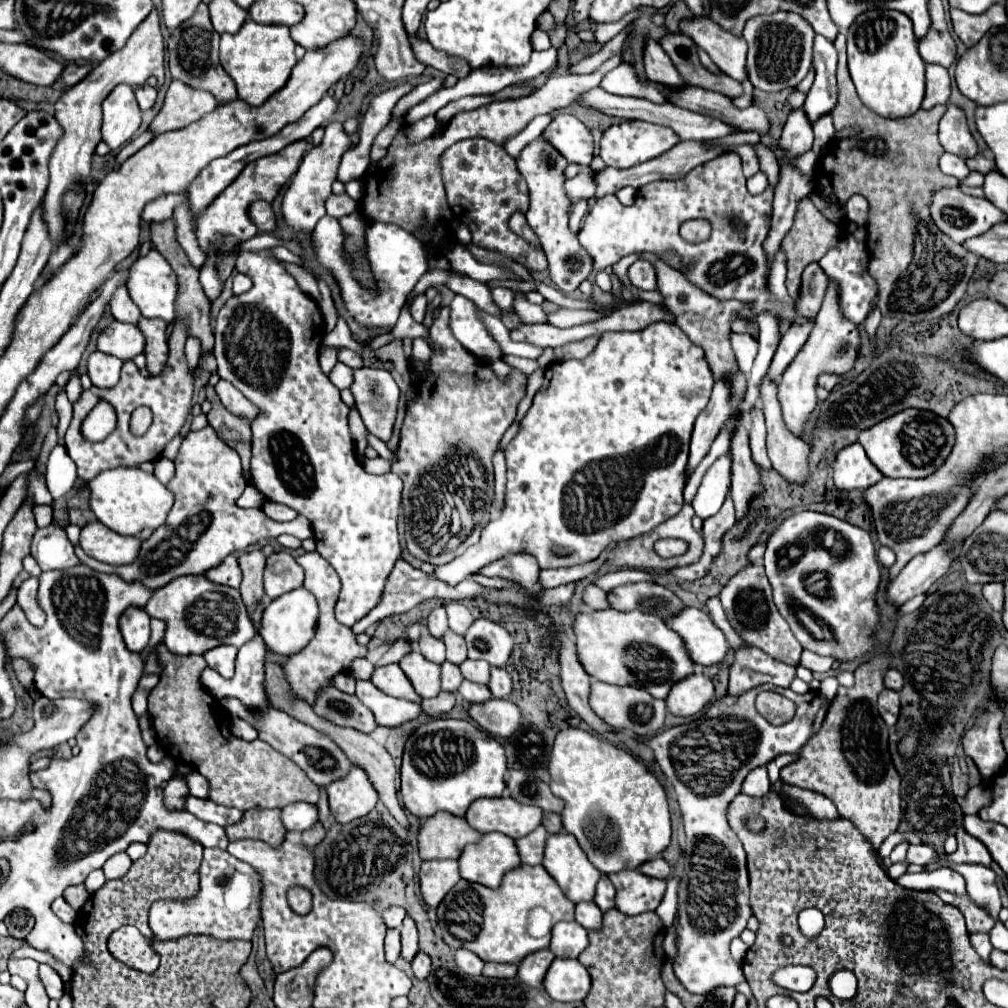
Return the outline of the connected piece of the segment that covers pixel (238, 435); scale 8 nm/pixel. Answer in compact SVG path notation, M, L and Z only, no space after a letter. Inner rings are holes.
M209 385L205 389L207 389L207 399L213 405L213 409L207 415L209 425L219 433L219 437L227 445L237 449L237 453L241 455L241 461L243 461L243 469L249 471L249 457L251 457L251 429L249 429L249 421L243 421L243 417L233 417L233 413L227 413L227 409L219 401L215 389L209 387Z

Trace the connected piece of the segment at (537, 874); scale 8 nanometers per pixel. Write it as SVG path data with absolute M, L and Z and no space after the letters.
M521 865L503 877L499 889L489 889L485 885L461 879L439 903L437 919L443 931L443 939L451 949L467 949L479 955L483 961L519 965L519 961L523 961L523 957L529 953L549 947L549 935L535 939L527 933L529 913L535 907L547 909L555 923L575 919L575 905L563 895L543 865Z

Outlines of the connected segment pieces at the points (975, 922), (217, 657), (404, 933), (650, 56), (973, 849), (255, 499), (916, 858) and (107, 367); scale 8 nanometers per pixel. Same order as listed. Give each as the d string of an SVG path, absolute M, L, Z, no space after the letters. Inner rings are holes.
M937 889L935 893L937 893L943 901L955 905L955 907L963 913L963 917L965 917L965 921L967 921L969 933L989 933L991 927L995 925L993 919L987 915L987 911L981 909L981 907L977 907L977 905L969 899L969 895L955 897L955 895L945 893L945 891L939 891L939 889Z
M219 645L219 647L203 653L207 666L213 668L222 677L233 677L235 655L237 655L237 649L231 645Z
M407 915L405 917L405 921L403 921L403 925L401 925L401 945L403 945L403 949L401 949L401 955L407 959L407 961L411 961L413 957L415 957L415 953L417 953L417 937L419 937L419 931L417 931L417 925L415 925L415 921L413 921L413 917L411 915Z
M645 37L643 63L645 63L645 75L651 81L657 81L657 83L661 83L665 87L681 87L681 85L685 85L681 75L677 73L675 65L671 63L669 55L651 37Z
M963 827L957 829L955 837L957 837L957 843L959 843L957 851L955 853L941 853L937 861L933 861L931 865L925 865L927 871L939 869L939 867L943 867L943 863L955 863L955 865L971 863L971 865L987 865L987 867L991 867L993 859L989 855L987 847L981 841L977 841L975 837L965 833Z
M249 483L247 487L245 487L245 491L243 491L243 495L237 499L237 505L239 507L259 507L259 503L261 503L261 499L263 499L263 495Z
M909 845L907 849L907 861L915 863L915 865L925 865L929 861L935 859L935 851L929 845Z
M95 351L89 357L89 365L87 365L87 373L91 377L91 383L99 389L115 387L119 381L121 365L123 365L121 359L113 357L113 355L105 355L101 351Z

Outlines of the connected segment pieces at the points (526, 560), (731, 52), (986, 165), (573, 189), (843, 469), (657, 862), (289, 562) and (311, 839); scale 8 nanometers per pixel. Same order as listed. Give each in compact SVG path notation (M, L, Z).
M511 553L511 557L501 557L499 561L493 561L491 565L485 565L481 569L483 575L487 577L503 577L503 579L513 579L527 591L541 591L543 587L537 583L539 575L539 565L535 557L529 553Z
M685 17L679 21L679 31L695 41L697 47L707 51L711 61L729 77L743 81L747 77L745 55L747 43L719 25L715 25L709 17Z
M977 153L977 155L971 157L971 159L967 159L967 167L969 167L969 169L975 169L975 171L979 171L979 173L987 173L987 171L993 171L993 169L995 169L993 161L987 159L987 157L983 157L981 153Z
M583 167L573 179L569 179L565 183L565 191L567 191L567 197L571 201L569 205L569 215L573 211L573 207L581 201L581 199L591 199L591 193L595 193L595 185L591 183L591 167Z
M853 443L839 451L833 467L833 479L835 479L835 487L841 491L851 491L851 489L865 491L871 485L879 483L883 475L865 455L861 445Z
M651 859L647 863L643 863L641 871L649 877L657 877L657 879L669 879L671 877L671 865L665 859Z
M279 551L267 557L265 565L265 593L269 599L277 599L287 591L303 585L303 567L291 553Z
M315 825L315 827L307 829L307 841L303 841L303 845L305 845L305 847L317 845L323 837L325 837L325 829L323 829L323 825Z

